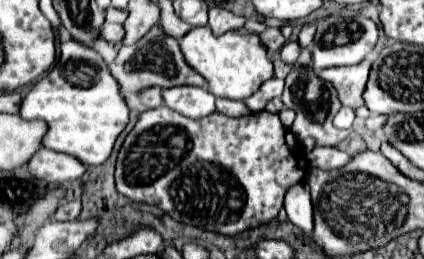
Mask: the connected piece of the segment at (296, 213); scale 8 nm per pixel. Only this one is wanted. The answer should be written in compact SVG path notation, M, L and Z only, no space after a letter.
M302 183L300 187L294 187L292 191L288 191L286 201L284 201L284 209L288 213L288 219L304 233L304 235L312 235L314 229L314 221L312 221L312 201L308 195L308 185Z

